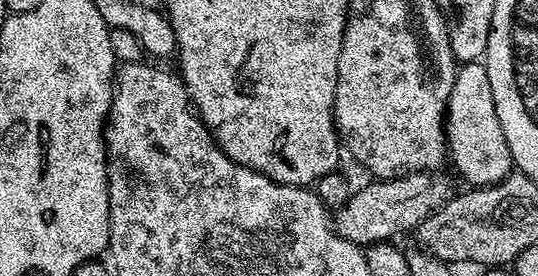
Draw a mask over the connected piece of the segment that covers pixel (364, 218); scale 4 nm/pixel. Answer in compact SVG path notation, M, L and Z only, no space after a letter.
M423 172L420 174L404 174L401 178L388 178L385 180L371 181L371 186L366 186L363 190L355 189L342 206L336 210L336 229L344 240L352 240L360 247L374 245L375 242L388 242L397 239L397 234L402 234L405 230L413 231L428 216L432 216L442 205L454 197L456 187L455 179L449 178L446 172Z

